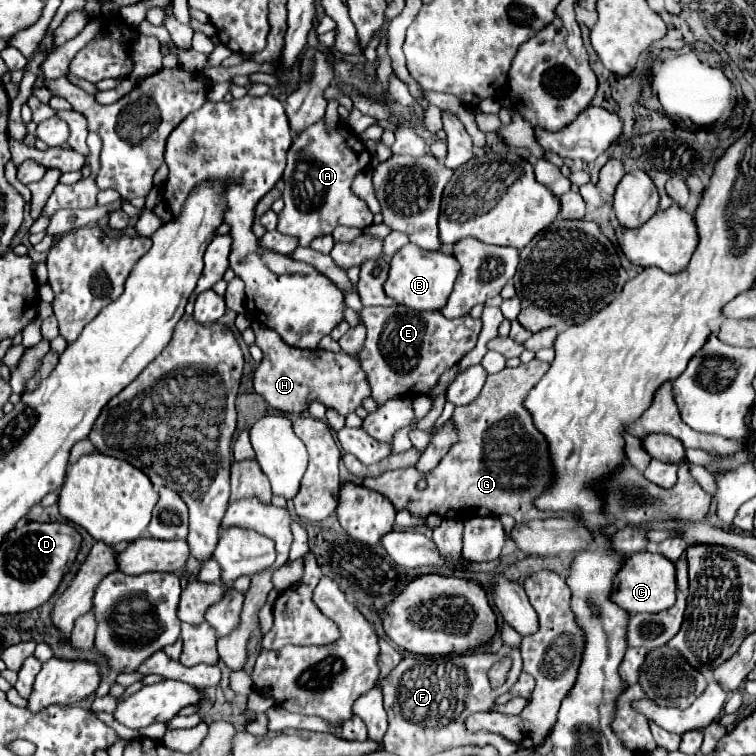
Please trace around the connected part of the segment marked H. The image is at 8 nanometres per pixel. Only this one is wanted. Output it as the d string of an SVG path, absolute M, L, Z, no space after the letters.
M258 321L254 323L254 333L256 345L264 351L260 369L256 369L254 373L254 391L262 395L264 401L276 411L284 415L302 415L304 411L308 411L308 405L312 401L320 401L326 407L336 409L340 415L348 415L356 411L356 407L360 407L362 401L370 395L368 379L360 365L356 365L354 357L322 349L290 347L274 329Z

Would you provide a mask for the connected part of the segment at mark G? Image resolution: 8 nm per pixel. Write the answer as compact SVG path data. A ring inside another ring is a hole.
M532 359L526 365L518 365L516 369L504 367L500 373L488 375L478 399L472 405L456 407L450 421L454 429L458 431L458 441L450 447L448 455L440 461L440 465L430 473L430 475L420 475L414 467L406 469L396 469L388 471L380 477L370 477L362 481L362 487L378 491L380 495L388 497L396 509L408 509L408 511L422 511L424 515L428 513L438 513L448 519L464 519L464 517L496 517L496 515L512 515L516 521L532 521L536 517L566 517L568 513L540 513L532 505L536 493L542 493L544 487L550 485L550 467L548 467L548 451L546 451L546 441L538 433L538 429L532 425L530 413L524 409L522 401L524 395L544 377L544 373L550 369L550 363L542 363L538 359ZM426 479L426 489L418 489L418 481Z

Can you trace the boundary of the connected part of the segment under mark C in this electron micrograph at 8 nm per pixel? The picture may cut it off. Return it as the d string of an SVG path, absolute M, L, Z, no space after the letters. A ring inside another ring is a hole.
M640 551L628 557L626 565L616 575L616 589L612 591L612 601L620 603L628 613L658 613L670 609L676 603L676 567L674 563L660 555Z

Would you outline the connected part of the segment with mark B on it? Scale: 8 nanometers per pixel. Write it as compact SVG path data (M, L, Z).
M408 243L392 257L390 275L384 283L384 291L396 303L402 303L410 309L440 311L452 293L452 285L458 277L458 271L460 271L460 265L454 259L454 255L444 251L426 251Z

